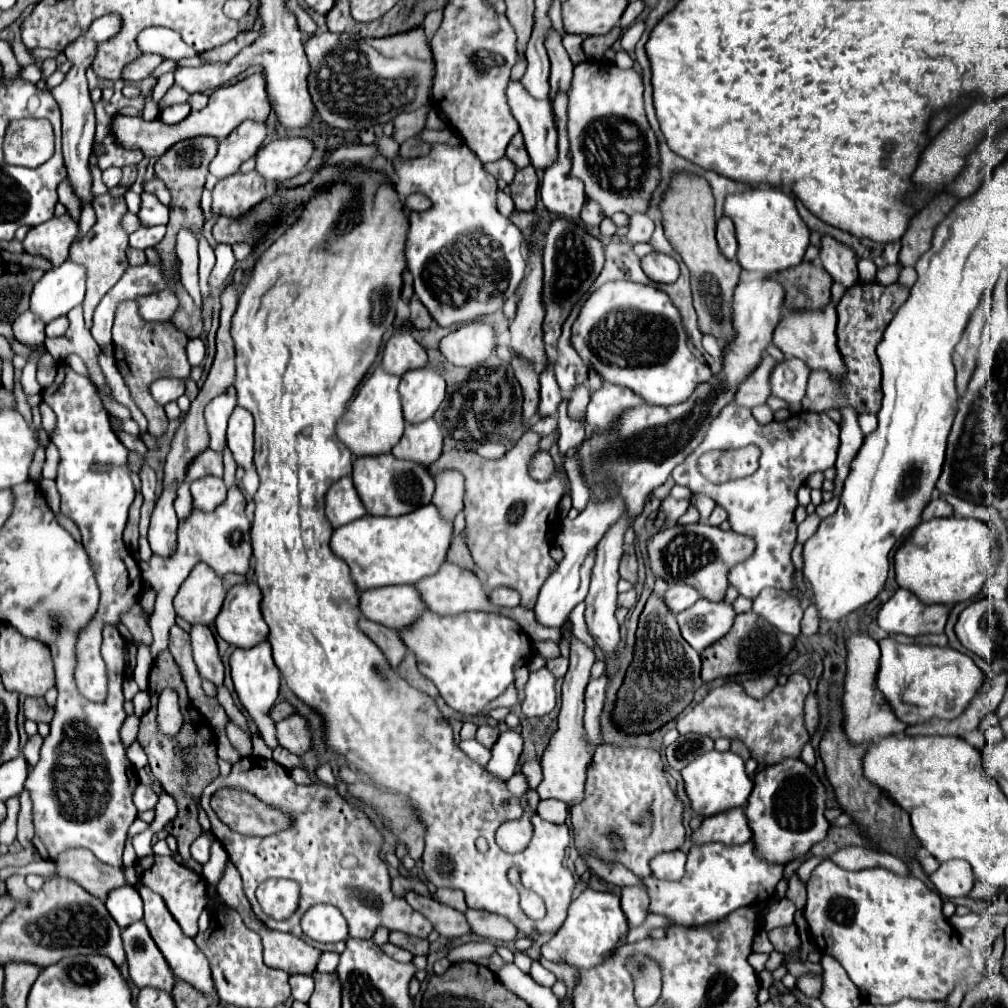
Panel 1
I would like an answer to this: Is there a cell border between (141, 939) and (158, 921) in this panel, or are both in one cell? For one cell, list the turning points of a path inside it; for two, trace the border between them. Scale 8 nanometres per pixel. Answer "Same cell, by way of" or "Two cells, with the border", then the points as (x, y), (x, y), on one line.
Two cells, with the border (143, 919), (148, 931), (151, 933), (151, 938), (155, 941), (155, 944), (158, 944), (159, 950), (163, 953), (164, 959), (167, 960), (170, 967)

